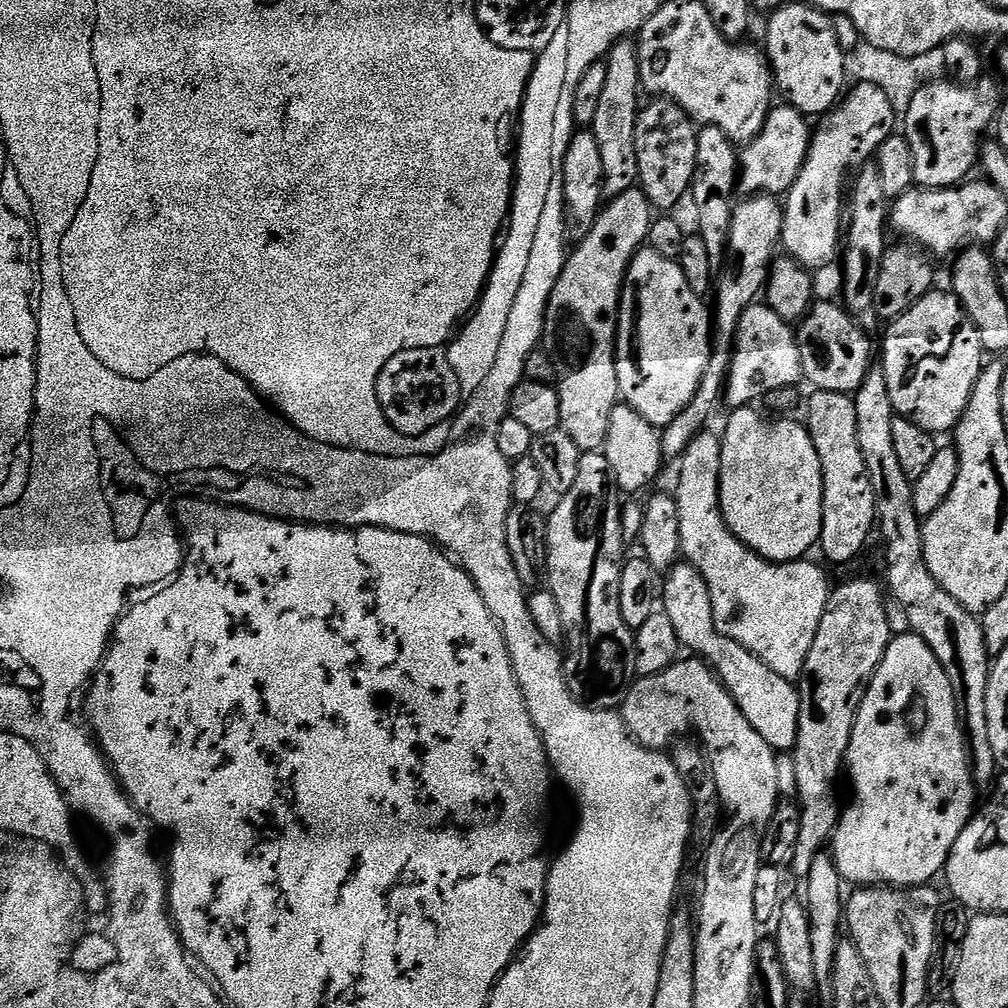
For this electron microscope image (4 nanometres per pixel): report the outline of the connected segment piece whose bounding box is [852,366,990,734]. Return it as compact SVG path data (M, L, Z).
M883 367L869 368L862 386L858 386L858 390L852 396L852 401L854 414L858 414L858 446L862 446L862 458L866 458L870 486L874 486L878 536L880 532L881 538L884 539L884 564L888 567L884 572L885 578L888 579L887 591L891 599L892 596L896 599L895 607L904 611L910 618L911 631L924 639L926 646L930 646L930 650L934 650L942 670L946 670L946 678L950 678L950 686L954 690L956 710L960 713L967 731L984 734L986 733L986 686L990 671L986 638L979 619L973 613L966 611L954 598L950 598L950 594L942 590L938 578L930 574L930 566L926 566L922 517L914 510L914 494L912 493L914 481L906 474L906 470L902 470L902 465L898 463L898 454L894 450L893 427L897 414L890 402L890 386L886 386Z

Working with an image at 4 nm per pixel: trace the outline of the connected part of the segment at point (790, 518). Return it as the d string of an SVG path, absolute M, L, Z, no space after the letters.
M759 407L733 408L727 414L728 421L724 424L724 432L720 436L722 446L722 458L720 459L720 506L721 514L730 531L750 551L756 552L762 559L771 560L774 563L790 563L807 557L811 548L817 547L820 531L822 530L822 506L824 505L824 483L822 482L822 462L818 462L818 450L814 450L814 442L810 438L807 427L792 418L773 418L771 415L763 416Z

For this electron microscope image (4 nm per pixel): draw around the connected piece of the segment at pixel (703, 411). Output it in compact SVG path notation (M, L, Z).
M752 194L742 200L732 209L726 259L719 269L718 279L714 284L716 308L714 304L712 353L706 362L702 382L698 382L698 390L692 401L676 415L674 422L667 424L660 432L660 449L672 462L679 461L686 446L690 446L690 442L699 432L705 431L707 424L704 423L711 418L716 403L718 405L721 403L724 385L728 378L728 367L732 365L734 341L740 330L740 319L751 304L761 299L768 283L768 274L774 263L774 257L778 252L778 245L782 240L784 210L781 201L776 201L779 199L768 194Z

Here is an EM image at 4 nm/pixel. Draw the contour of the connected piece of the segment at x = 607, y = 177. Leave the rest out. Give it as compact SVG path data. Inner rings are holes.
M632 38L619 40L608 51L606 57L606 82L599 95L598 110L590 125L594 138L598 138L598 147L602 154L602 174L604 175L604 194L611 198L626 194L626 190L637 187L638 146L634 142L636 123L642 107L642 89L640 86L640 67L638 66L637 41Z

